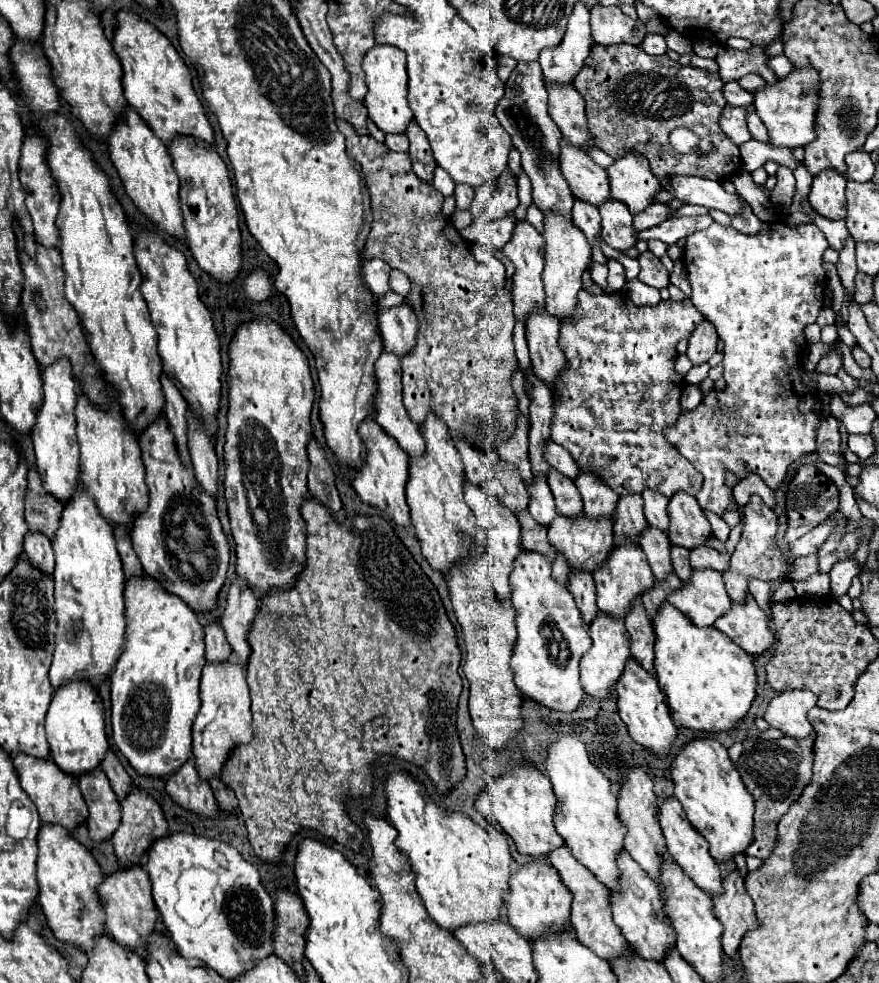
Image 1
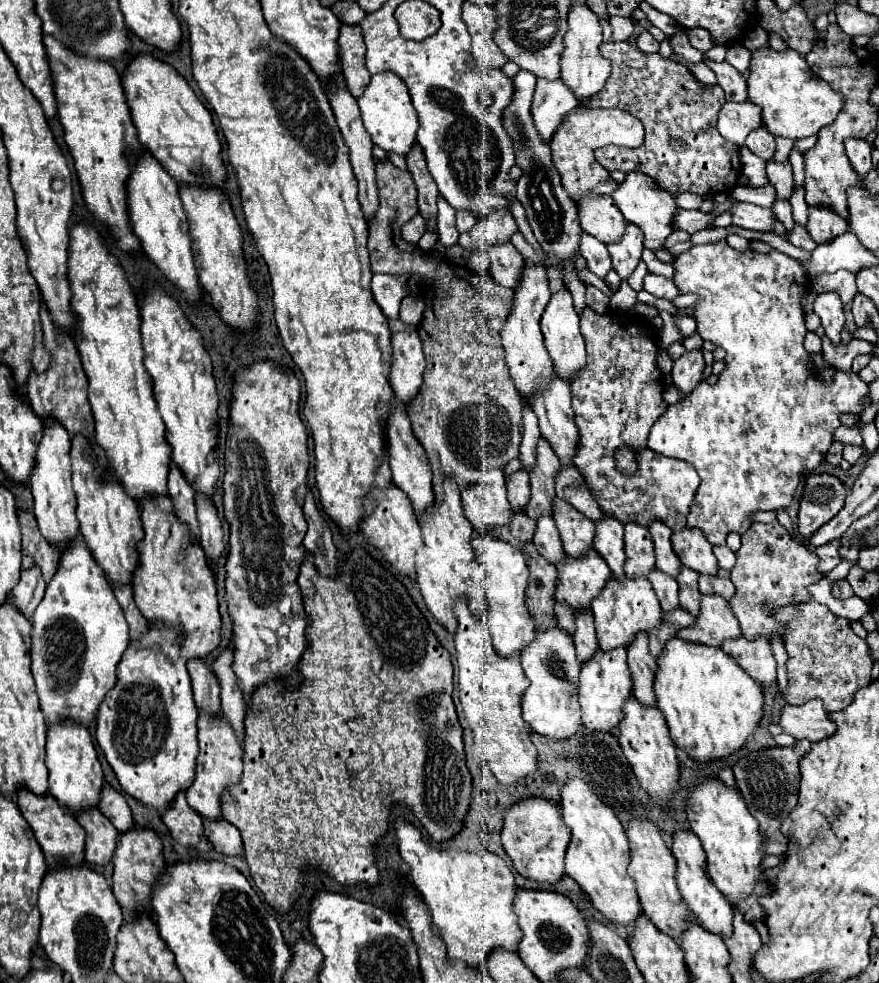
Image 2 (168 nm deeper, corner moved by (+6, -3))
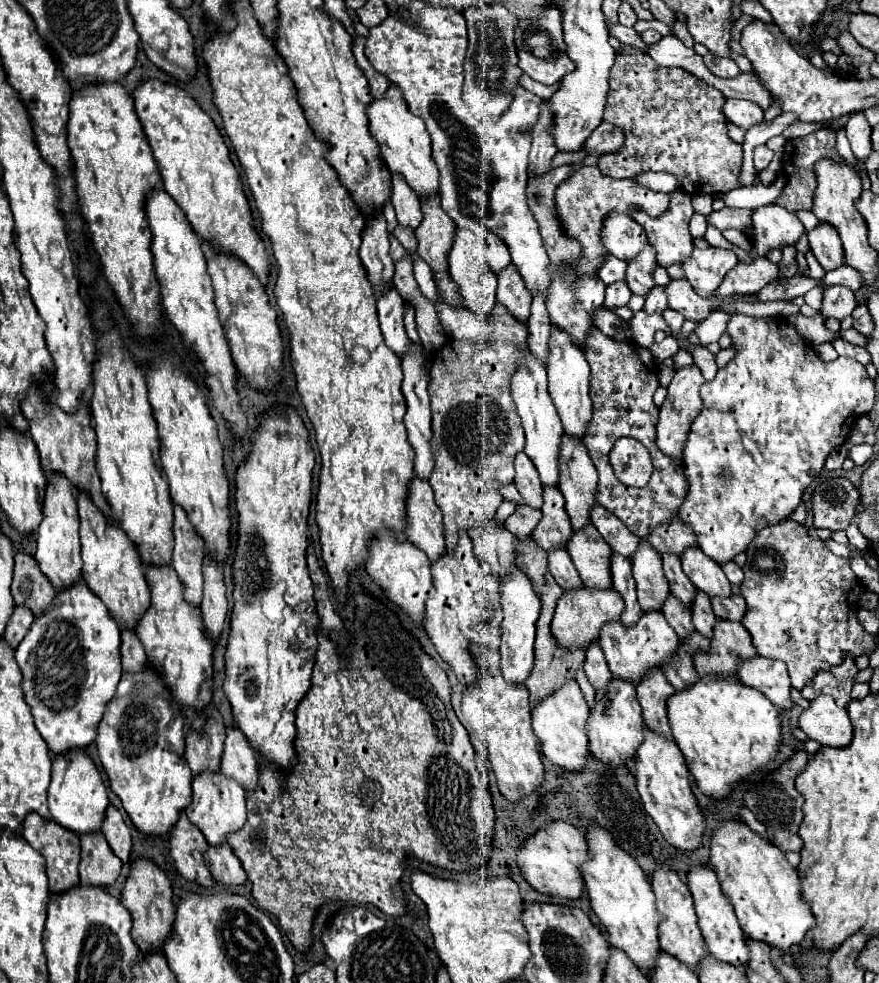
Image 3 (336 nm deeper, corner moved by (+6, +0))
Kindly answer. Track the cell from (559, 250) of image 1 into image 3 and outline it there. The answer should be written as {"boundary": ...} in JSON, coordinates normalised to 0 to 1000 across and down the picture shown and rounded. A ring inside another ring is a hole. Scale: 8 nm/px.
{"boundary":[[[627,331],[625,341],[625,363],[622,363],[622,379],[625,379],[625,400],[638,424],[643,440],[652,440],[654,445],[663,445],[666,432],[672,424],[672,404],[670,404],[670,375],[663,357],[641,339],[634,331]]]}

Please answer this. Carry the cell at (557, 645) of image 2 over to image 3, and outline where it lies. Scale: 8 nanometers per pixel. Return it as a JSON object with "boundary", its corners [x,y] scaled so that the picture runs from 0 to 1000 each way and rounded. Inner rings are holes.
{"boundary":[[[652,689],[643,691],[636,701],[613,711],[604,721],[604,738],[609,750],[615,756],[615,766],[645,784],[659,784],[666,778],[666,768],[670,766],[670,754],[666,746],[668,725],[670,717],[659,701],[659,695]]]}

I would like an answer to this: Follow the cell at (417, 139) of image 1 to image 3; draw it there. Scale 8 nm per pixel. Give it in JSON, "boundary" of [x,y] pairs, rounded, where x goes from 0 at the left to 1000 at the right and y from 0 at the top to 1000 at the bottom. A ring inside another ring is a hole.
{"boundary":[[[493,198],[488,202],[479,202],[479,215],[481,225],[477,227],[477,233],[472,233],[472,241],[477,245],[474,257],[481,266],[486,266],[495,278],[497,292],[509,308],[524,310],[524,302],[520,298],[520,288],[509,278],[509,255],[515,249],[515,235],[518,227],[509,221],[509,217],[502,213],[499,198]]]}

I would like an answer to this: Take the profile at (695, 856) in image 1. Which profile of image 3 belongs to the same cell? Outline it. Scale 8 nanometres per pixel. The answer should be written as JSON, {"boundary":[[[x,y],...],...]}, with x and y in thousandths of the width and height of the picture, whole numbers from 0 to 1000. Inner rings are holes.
{"boundary":[[[786,880],[784,888],[782,888],[782,900],[784,900],[784,906],[786,906],[788,915],[791,915],[791,927],[793,927],[793,933],[795,933],[795,945],[797,945],[797,949],[802,953],[807,969],[811,974],[820,976],[820,978],[834,980],[836,984],[848,984],[850,976],[852,976],[852,965],[848,961],[845,947],[841,945],[836,927],[832,925],[832,919],[823,913],[823,906],[818,902],[813,886],[807,880]]]}

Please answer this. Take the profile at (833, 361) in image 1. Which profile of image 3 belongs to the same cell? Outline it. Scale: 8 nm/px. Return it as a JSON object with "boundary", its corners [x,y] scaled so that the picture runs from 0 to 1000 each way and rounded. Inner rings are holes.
{"boundary":[[[945,290],[945,292],[939,292],[939,296],[936,296],[934,320],[950,322],[957,327],[964,320],[968,320],[973,310],[975,310],[975,306],[973,306],[973,300],[968,294],[964,294],[959,290]]]}

